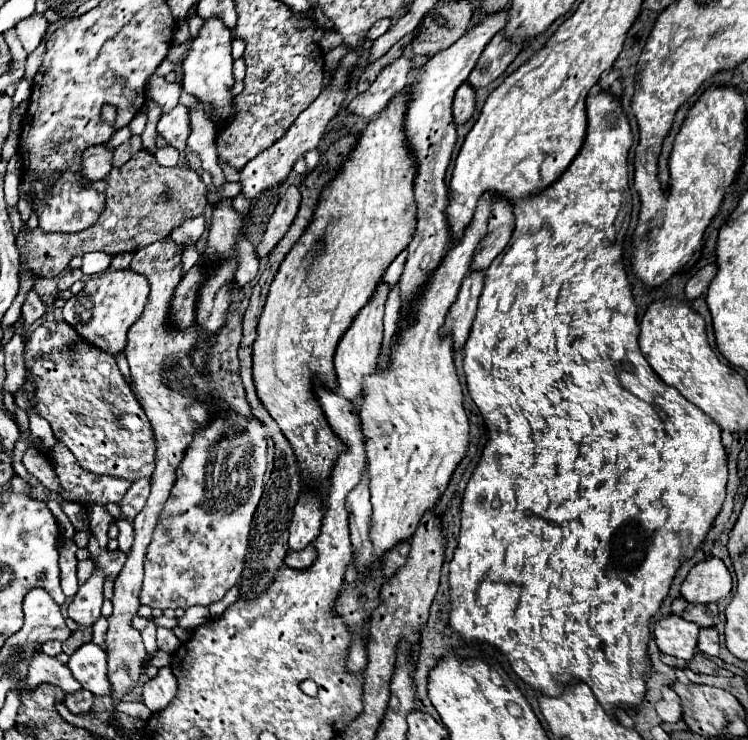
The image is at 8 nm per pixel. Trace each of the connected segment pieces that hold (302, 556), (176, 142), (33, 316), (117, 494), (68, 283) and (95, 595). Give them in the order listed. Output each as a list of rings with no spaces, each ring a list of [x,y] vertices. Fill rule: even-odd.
[[[308,545],[308,549],[300,551],[300,553],[288,553],[286,555],[286,567],[292,569],[308,569],[316,559],[316,547]]]
[[[176,105],[168,113],[164,113],[158,123],[158,133],[168,141],[168,145],[178,149],[178,153],[180,153],[178,165],[184,169],[188,169],[188,161],[186,161],[186,139],[190,135],[188,115],[190,115],[188,107]]]
[[[34,289],[30,290],[21,311],[21,316],[25,324],[22,331],[22,341],[24,341],[24,343],[28,341],[28,327],[30,327],[34,321],[40,319],[46,311],[48,311],[48,309],[46,309],[46,305],[41,301],[36,291]]]
[[[56,441],[56,445],[48,451],[48,461],[58,475],[60,497],[64,501],[72,501],[72,503],[80,503],[80,505],[88,505],[88,503],[98,503],[98,505],[116,503],[116,505],[120,505],[126,491],[132,487],[132,481],[118,479],[118,477],[108,477],[108,475],[94,475],[94,473],[84,471],[80,467],[80,463],[76,461],[76,457],[72,457],[72,451],[62,441]]]
[[[72,269],[72,271],[68,271],[60,281],[58,281],[58,291],[66,291],[66,289],[70,289],[78,279],[82,279],[84,277],[84,273],[80,271],[80,269]]]
[[[100,569],[94,571],[94,575],[80,585],[78,593],[74,595],[72,603],[68,605],[68,617],[74,619],[82,627],[92,627],[98,617],[100,617],[100,607],[102,607],[102,573]]]

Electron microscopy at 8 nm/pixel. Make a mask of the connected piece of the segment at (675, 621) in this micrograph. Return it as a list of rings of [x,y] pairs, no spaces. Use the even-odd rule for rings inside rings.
[[[668,615],[656,623],[654,637],[662,653],[690,661],[696,653],[698,631],[700,627],[696,623],[690,623],[678,615]]]

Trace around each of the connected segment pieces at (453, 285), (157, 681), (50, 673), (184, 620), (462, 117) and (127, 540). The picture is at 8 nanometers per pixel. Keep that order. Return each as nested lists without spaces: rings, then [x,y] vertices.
[[[484,195],[480,199],[476,215],[464,237],[448,249],[446,259],[432,277],[432,283],[424,287],[420,299],[414,303],[414,325],[400,331],[400,335],[392,339],[392,365],[386,371],[378,371],[376,375],[364,379],[366,393],[358,407],[368,453],[368,473],[372,477],[372,561],[366,577],[360,577],[354,563],[346,567],[346,587],[332,605],[332,611],[342,617],[350,633],[356,633],[364,641],[368,639],[372,611],[380,605],[384,577],[380,561],[392,547],[408,541],[416,533],[420,519],[436,507],[448,489],[452,473],[468,453],[470,423],[462,405],[462,387],[452,361],[452,341],[450,337],[440,337],[440,327],[444,325],[446,315],[456,301],[462,279],[468,275],[468,261],[472,261],[476,241],[484,237],[492,199],[492,195]]]
[[[162,667],[154,679],[144,683],[142,699],[144,699],[144,705],[152,713],[156,713],[156,711],[162,711],[176,697],[176,691],[178,691],[178,681],[172,669]]]
[[[34,653],[32,655],[30,673],[26,677],[26,683],[30,687],[40,685],[40,683],[52,683],[56,687],[62,687],[66,693],[74,693],[74,691],[82,688],[66,664],[43,653]]]
[[[192,606],[185,610],[182,618],[178,619],[178,626],[185,629],[194,629],[209,618],[211,618],[211,615],[208,607]]]
[[[468,83],[460,85],[460,89],[456,91],[456,97],[454,97],[454,105],[452,105],[456,125],[464,125],[474,115],[474,103],[476,103],[474,89]]]
[[[116,521],[118,523],[118,529],[120,529],[120,535],[118,535],[118,549],[122,553],[130,553],[132,549],[132,541],[134,541],[134,533],[132,533],[132,525],[128,521]]]

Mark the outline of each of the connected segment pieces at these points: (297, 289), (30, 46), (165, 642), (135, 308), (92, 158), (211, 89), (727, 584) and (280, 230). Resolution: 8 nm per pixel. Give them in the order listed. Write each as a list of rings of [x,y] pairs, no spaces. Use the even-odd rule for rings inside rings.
[[[404,87],[404,91],[398,91],[394,95],[394,99],[386,105],[386,109],[382,109],[378,113],[378,117],[372,117],[368,127],[362,131],[360,139],[356,141],[356,147],[352,149],[352,153],[348,155],[344,167],[336,173],[336,177],[322,189],[320,193],[320,201],[316,205],[316,211],[314,211],[314,217],[308,225],[308,229],[302,233],[302,237],[292,245],[292,249],[288,251],[288,255],[284,257],[272,285],[270,285],[270,293],[268,293],[268,299],[266,299],[266,305],[264,305],[264,311],[260,315],[260,321],[258,321],[258,337],[254,341],[254,353],[252,353],[252,359],[254,359],[254,385],[256,385],[256,393],[262,401],[262,405],[266,407],[266,411],[274,417],[274,421],[278,423],[280,431],[284,433],[284,437],[290,441],[292,449],[294,449],[294,455],[298,459],[298,465],[300,465],[300,471],[302,471],[302,481],[312,487],[314,485],[314,471],[316,471],[316,489],[318,493],[322,495],[322,501],[326,503],[326,497],[328,497],[328,485],[330,485],[330,475],[332,475],[332,467],[338,459],[340,453],[344,453],[344,443],[336,437],[336,433],[332,431],[316,395],[314,395],[314,385],[320,381],[320,385],[324,385],[326,389],[334,389],[336,387],[336,371],[334,371],[334,353],[336,353],[336,347],[338,347],[338,341],[342,339],[342,335],[346,333],[346,329],[352,325],[354,317],[360,313],[360,309],[370,301],[376,285],[380,283],[384,271],[388,269],[390,261],[396,259],[396,255],[400,251],[404,251],[408,247],[408,243],[412,241],[414,237],[414,231],[416,231],[416,199],[414,199],[414,177],[416,177],[416,157],[404,137],[404,111],[408,109],[408,101],[410,101],[410,93],[406,93],[408,87]]]
[[[34,13],[34,15],[22,19],[16,25],[18,37],[20,37],[20,41],[22,41],[22,45],[24,45],[24,49],[28,54],[40,45],[40,39],[46,33],[46,27],[48,27],[48,21],[40,13]]]
[[[158,627],[158,649],[174,653],[180,647],[180,639],[172,633],[172,629]]]
[[[130,269],[124,271],[108,271],[86,281],[86,287],[66,301],[64,305],[64,321],[76,329],[76,333],[92,347],[106,351],[110,355],[118,355],[126,347],[128,329],[142,315],[144,303],[148,299],[150,285],[144,275],[136,275]]]
[[[96,145],[88,149],[88,153],[84,153],[82,167],[88,179],[102,181],[108,177],[108,173],[112,171],[112,153],[114,147],[106,147],[106,145]]]
[[[216,19],[204,21],[204,27],[200,29],[198,39],[194,39],[194,43],[192,43],[192,51],[182,65],[182,69],[184,69],[182,89],[186,93],[192,93],[200,103],[210,105],[210,111],[212,111],[210,119],[214,121],[216,133],[220,133],[220,127],[224,127],[236,115],[236,105],[234,105],[234,95],[232,95],[234,59],[232,59],[230,45],[232,45],[232,33],[228,29],[224,29],[224,25],[220,25],[220,21],[216,21]]]
[[[708,557],[694,565],[682,583],[682,597],[688,603],[716,603],[732,591],[732,575],[722,559]]]
[[[288,187],[286,195],[280,199],[280,203],[276,205],[274,213],[270,215],[268,227],[264,231],[262,241],[256,245],[256,257],[268,257],[272,253],[272,249],[278,245],[278,241],[286,235],[286,231],[290,229],[296,213],[298,213],[298,205],[300,205],[300,191],[298,187]]]

